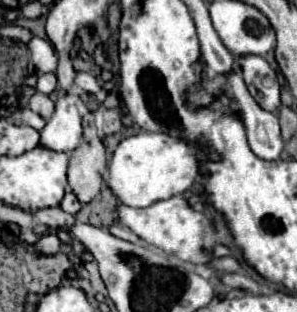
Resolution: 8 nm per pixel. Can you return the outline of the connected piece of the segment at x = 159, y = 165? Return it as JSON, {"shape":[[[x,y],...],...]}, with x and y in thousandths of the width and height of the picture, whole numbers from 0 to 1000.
{"shape":[[[475,423],[434,442],[414,442],[380,487],[367,526],[360,596],[387,622],[394,647],[441,667],[495,667],[535,641],[562,641],[630,615],[670,551],[670,519],[697,506],[697,487],[576,442],[569,429]]]}

